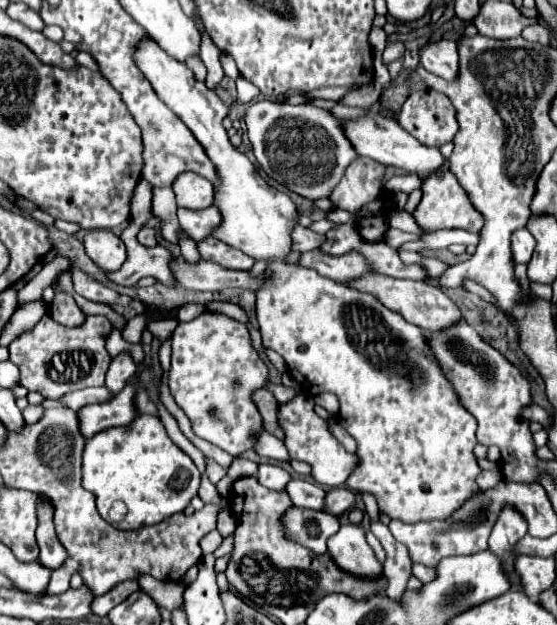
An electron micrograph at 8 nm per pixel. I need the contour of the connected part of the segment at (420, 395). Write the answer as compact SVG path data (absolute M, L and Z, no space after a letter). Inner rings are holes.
M154 40L142 42L136 52L136 64L158 98L190 128L216 168L218 184L214 188L214 206L220 210L222 220L212 230L212 236L242 250L254 260L266 260L268 264L264 270L266 278L256 290L256 316L264 346L276 350L286 360L288 372L300 382L304 394L315 397L323 392L334 392L338 396L338 422L356 440L360 456L360 466L350 476L348 486L356 492L374 494L380 514L404 524L450 518L454 510L480 492L476 476L482 468L474 456L474 446L478 444L476 420L462 406L422 330L406 322L398 312L380 304L380 300L368 292L338 284L300 264L288 264L286 256L292 252L290 232L298 226L300 212L288 194L272 188L258 174L248 156L230 144L226 128L222 126L230 106L226 106L204 82L196 80L182 62L172 60Z

